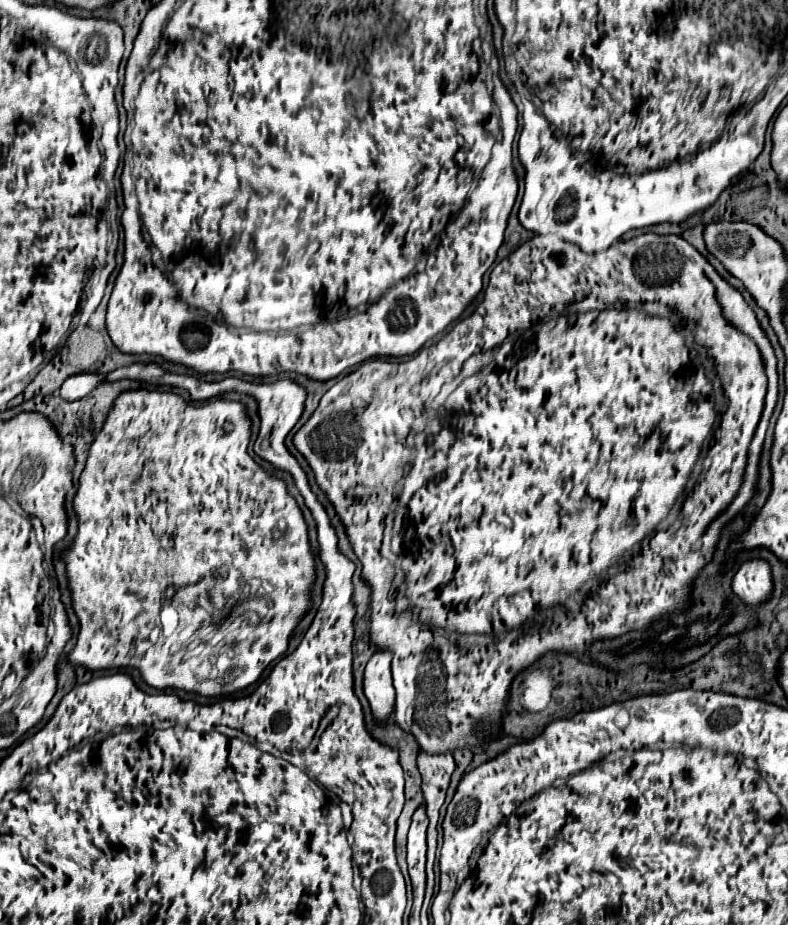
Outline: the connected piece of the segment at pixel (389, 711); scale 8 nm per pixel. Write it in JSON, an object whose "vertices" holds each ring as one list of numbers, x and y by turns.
{"vertices":[[375,653,371,661,365,667,365,697,371,703,371,711,377,723,385,725,389,715,393,715,395,707,395,687,393,687,393,677,391,677,391,653]]}

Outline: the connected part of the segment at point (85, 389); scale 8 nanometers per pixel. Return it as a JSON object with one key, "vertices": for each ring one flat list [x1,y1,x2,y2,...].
{"vertices":[[77,373,77,375,71,375,71,377,65,379,65,383,61,387,61,397,65,401,83,399,93,389,97,389,97,385,101,385,105,381,107,381,107,377,101,377,97,373]]}

